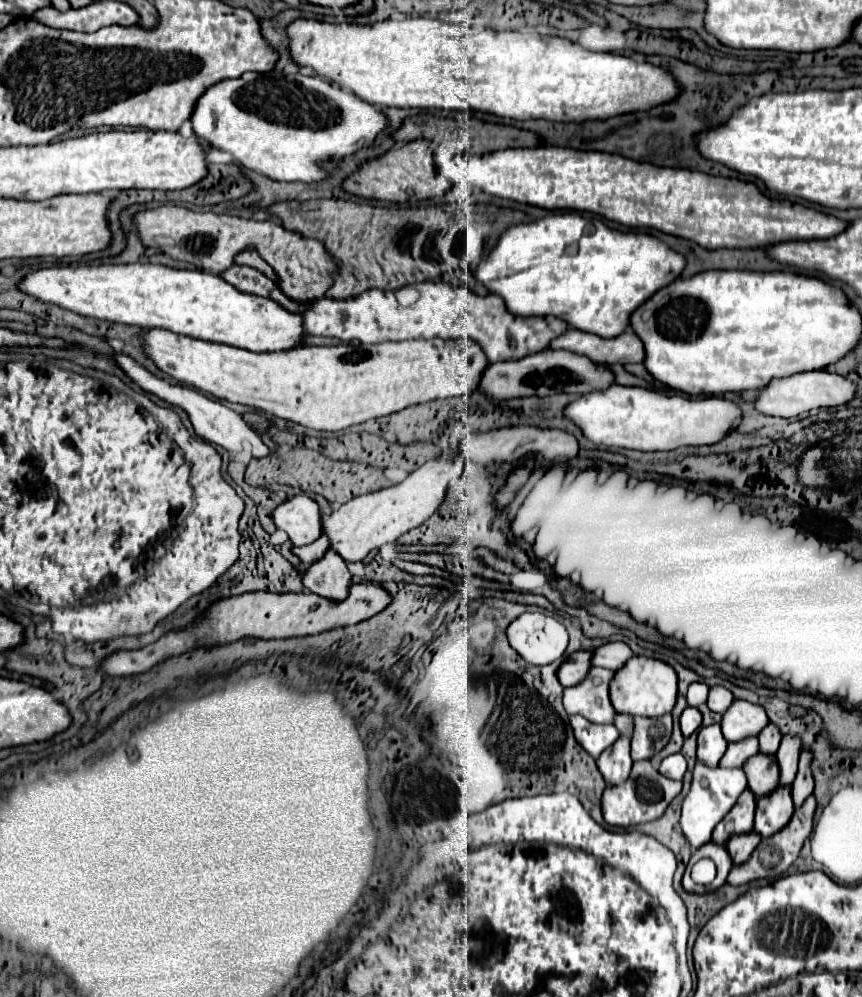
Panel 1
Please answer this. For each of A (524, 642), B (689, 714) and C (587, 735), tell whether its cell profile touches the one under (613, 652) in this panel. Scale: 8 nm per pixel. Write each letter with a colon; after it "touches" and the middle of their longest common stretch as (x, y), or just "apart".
A: apart
B: apart
C: apart

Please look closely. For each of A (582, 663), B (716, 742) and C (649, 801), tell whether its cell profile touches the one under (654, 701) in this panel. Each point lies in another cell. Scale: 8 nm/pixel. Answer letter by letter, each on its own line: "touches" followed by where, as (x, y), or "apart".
A: apart
B: apart
C: apart

